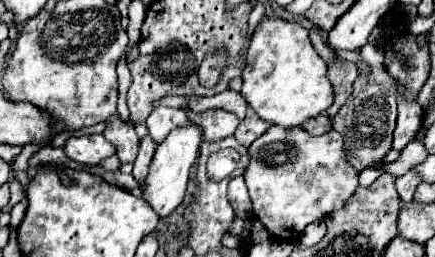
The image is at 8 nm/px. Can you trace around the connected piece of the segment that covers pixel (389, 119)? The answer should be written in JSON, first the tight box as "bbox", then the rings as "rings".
{"bbox":[333,45,397,173],"rings":[[[367,45],[361,49],[361,55],[367,63],[373,65],[373,73],[365,77],[365,91],[359,95],[351,95],[347,103],[341,107],[341,111],[335,115],[333,121],[333,131],[343,135],[343,147],[347,149],[347,159],[351,161],[351,167],[361,173],[363,169],[369,167],[383,167],[385,157],[391,151],[391,141],[393,141],[393,129],[395,129],[395,119],[397,119],[397,85],[393,77],[387,73],[383,65],[383,49],[377,45]]]}

